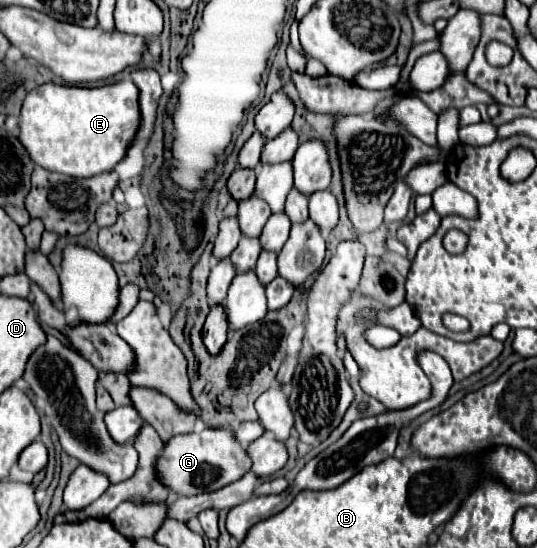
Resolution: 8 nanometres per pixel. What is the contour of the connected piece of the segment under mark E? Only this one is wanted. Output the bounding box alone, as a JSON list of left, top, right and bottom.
[19,81,139,179]

